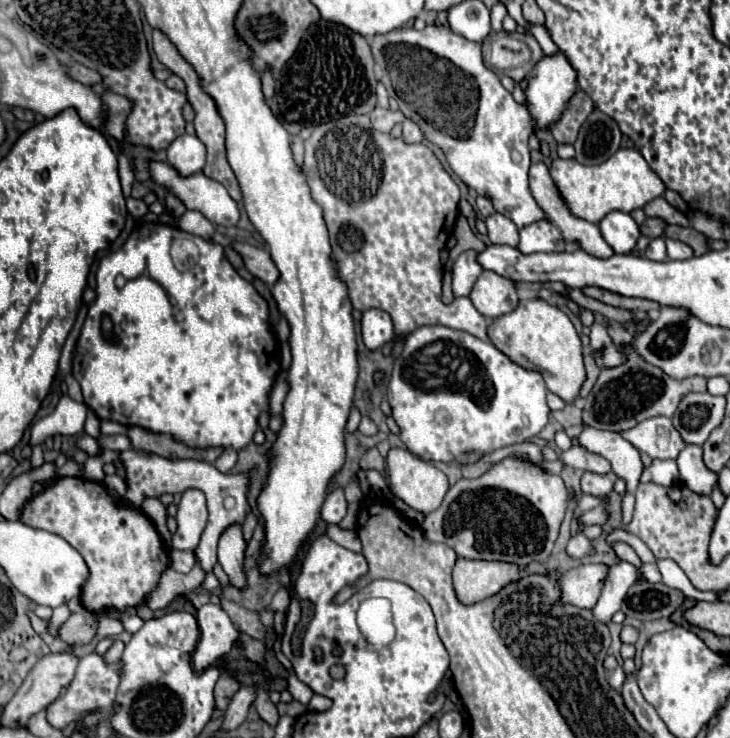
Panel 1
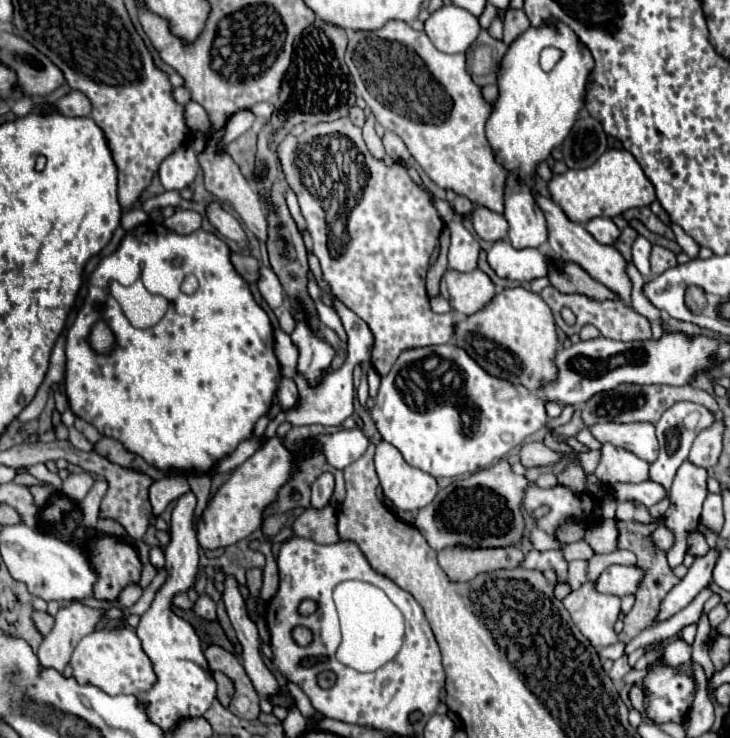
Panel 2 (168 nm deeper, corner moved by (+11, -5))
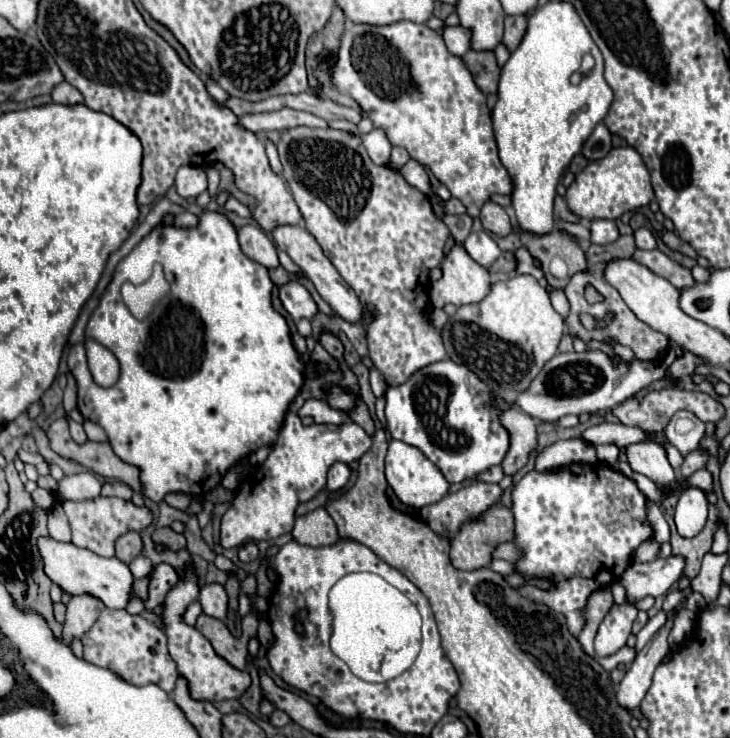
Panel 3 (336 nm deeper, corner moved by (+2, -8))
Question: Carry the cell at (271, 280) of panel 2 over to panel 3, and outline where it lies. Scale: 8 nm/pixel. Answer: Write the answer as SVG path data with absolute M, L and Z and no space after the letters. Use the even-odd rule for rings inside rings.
M287 282L285 286L281 286L279 298L283 302L283 308L293 316L293 320L311 320L317 314L317 304L299 282Z

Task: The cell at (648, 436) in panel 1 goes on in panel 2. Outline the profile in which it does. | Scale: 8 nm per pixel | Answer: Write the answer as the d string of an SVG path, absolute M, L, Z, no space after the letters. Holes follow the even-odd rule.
M600 423L590 429L600 443L628 449L652 463L658 457L658 439L652 423Z

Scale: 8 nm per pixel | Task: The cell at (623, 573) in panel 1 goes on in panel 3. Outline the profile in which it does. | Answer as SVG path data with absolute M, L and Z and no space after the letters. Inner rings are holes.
M613 604L595 636L595 654L609 656L625 646L631 634L631 624L637 618L637 608L631 604Z

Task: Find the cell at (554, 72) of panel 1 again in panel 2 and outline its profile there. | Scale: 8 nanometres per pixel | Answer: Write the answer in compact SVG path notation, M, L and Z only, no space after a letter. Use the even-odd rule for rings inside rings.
M544 21L540 27L528 27L516 41L510 43L508 53L504 55L498 71L498 99L492 103L492 113L486 121L486 137L490 141L490 147L494 151L496 161L504 165L508 171L506 179L506 191L504 191L504 217L510 223L508 237L516 249L524 247L540 247L548 239L548 229L546 229L546 219L542 209L536 205L534 197L534 175L536 175L536 165L546 161L552 153L554 147L560 147L564 139L568 137L572 125L578 119L580 109L584 107L586 99L586 89L590 85L590 73L594 69L594 59L588 51L586 45L580 43L576 33L564 25L562 21ZM544 47L558 47L562 49L564 57L558 61L558 65L552 69L552 73L544 73L538 59L540 51Z

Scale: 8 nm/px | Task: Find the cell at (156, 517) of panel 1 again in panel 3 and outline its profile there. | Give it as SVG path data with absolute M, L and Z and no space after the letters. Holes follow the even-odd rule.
M159 564L151 576L151 584L149 584L149 598L145 600L145 610L153 610L159 604L163 604L165 594L169 592L169 588L179 580L175 568L171 568L169 564Z

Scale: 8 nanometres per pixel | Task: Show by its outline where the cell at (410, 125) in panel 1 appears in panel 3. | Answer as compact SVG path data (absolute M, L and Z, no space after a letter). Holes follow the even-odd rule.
M393 146L393 150L391 150L391 162L395 164L395 168L401 168L409 158L411 158L411 156L409 156L409 152L407 152L405 148Z

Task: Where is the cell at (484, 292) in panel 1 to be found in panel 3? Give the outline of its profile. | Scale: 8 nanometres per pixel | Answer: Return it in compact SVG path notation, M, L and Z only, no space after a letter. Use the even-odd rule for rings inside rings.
M453 246L445 256L443 276L439 282L433 282L429 298L433 308L443 308L445 304L465 306L481 302L489 290L489 270L473 262L463 246Z

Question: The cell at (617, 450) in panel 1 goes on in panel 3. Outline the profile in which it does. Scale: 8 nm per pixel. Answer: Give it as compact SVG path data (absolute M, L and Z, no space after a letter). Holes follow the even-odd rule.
M655 442L631 444L629 448L625 448L625 454L627 454L627 462L631 470L645 474L657 486L665 486L675 480L673 468L669 466L661 444L655 444Z

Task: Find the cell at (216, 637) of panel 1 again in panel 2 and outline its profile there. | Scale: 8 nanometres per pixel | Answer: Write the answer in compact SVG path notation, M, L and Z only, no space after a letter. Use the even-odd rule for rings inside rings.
M200 595L194 605L194 613L208 619L208 621L214 621L216 619L216 603L208 595Z

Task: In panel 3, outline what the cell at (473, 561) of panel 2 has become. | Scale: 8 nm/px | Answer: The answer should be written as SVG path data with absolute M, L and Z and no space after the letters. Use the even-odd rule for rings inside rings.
M497 504L491 510L487 510L479 520L467 522L459 534L451 542L451 564L459 570L479 570L491 564L493 550L503 542L513 542L515 538L515 522L511 510Z

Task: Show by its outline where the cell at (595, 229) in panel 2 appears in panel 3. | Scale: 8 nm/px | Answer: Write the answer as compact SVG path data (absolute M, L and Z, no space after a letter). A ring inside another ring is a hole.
M593 220L591 222L591 242L609 244L619 238L619 230L613 220Z

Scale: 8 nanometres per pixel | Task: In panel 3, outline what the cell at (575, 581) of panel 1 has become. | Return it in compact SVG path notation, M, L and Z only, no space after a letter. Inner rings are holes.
M669 556L669 558L657 558L647 564L633 562L627 566L623 576L619 578L619 584L625 588L627 602L637 604L645 596L663 596L667 590L675 584L675 580L681 578L683 572L683 558L681 556Z

